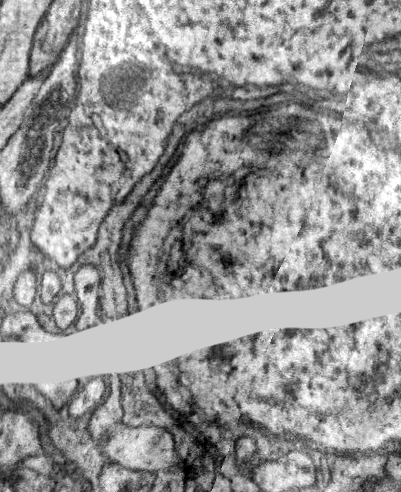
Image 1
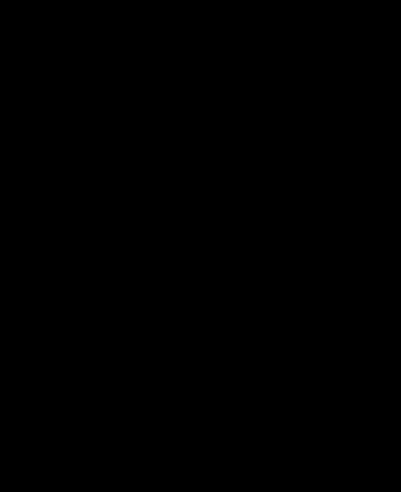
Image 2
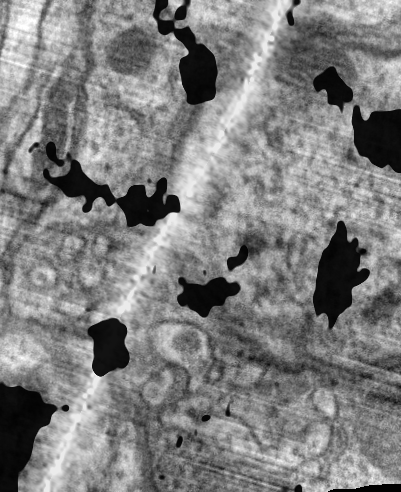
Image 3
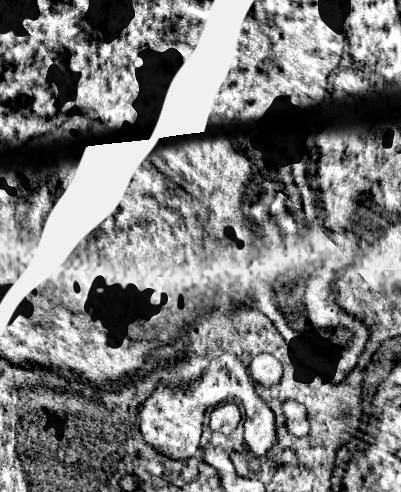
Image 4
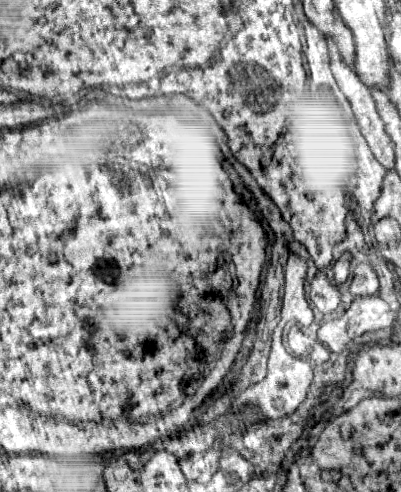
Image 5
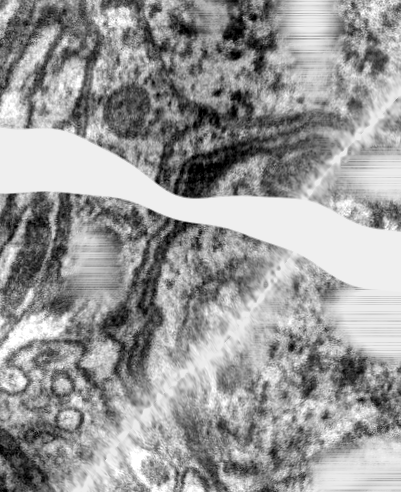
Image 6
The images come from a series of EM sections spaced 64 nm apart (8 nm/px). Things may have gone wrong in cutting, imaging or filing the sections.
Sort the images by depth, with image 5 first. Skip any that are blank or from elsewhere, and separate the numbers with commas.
5, 1, 3, 6, 4

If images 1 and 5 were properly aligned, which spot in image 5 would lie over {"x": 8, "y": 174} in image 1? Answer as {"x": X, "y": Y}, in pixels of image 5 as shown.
{"x": 374, "y": 191}

